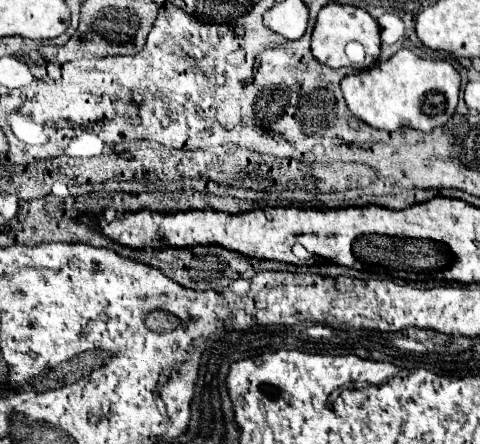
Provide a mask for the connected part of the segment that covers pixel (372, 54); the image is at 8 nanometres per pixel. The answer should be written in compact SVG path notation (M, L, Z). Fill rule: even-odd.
M328 4L318 12L312 32L312 54L320 64L330 68L352 67L364 69L380 56L380 26L362 8Z

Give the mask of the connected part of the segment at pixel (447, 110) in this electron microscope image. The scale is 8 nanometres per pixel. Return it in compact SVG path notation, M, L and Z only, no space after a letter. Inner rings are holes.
M398 50L386 62L380 62L362 72L348 74L340 82L340 88L344 92L348 108L372 128L414 128L432 132L434 128L444 126L456 110L460 74L446 60L424 60L410 50Z

